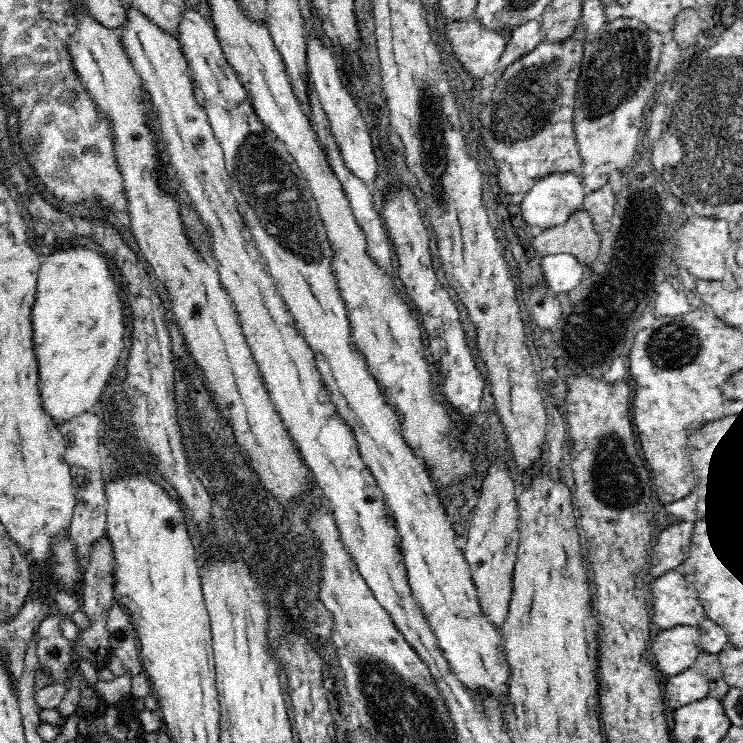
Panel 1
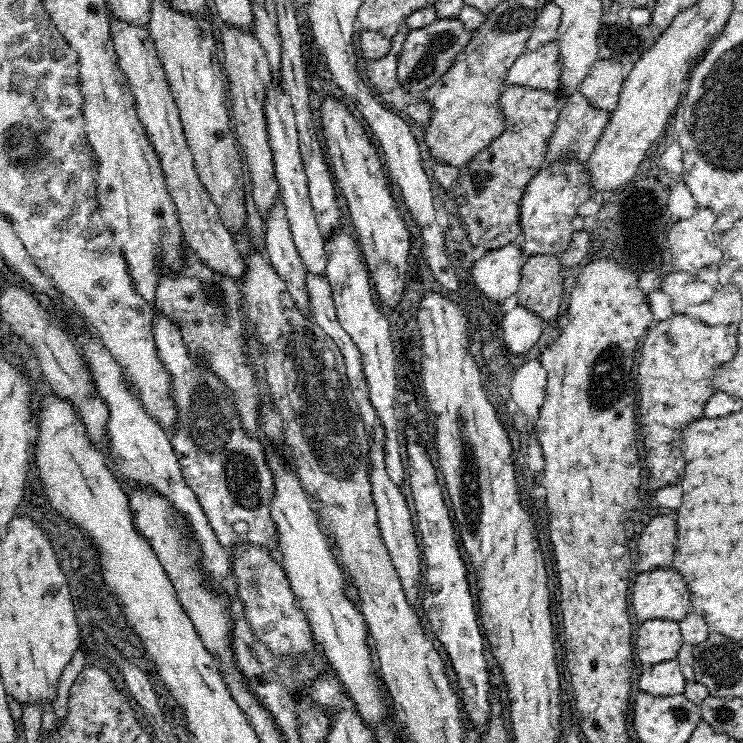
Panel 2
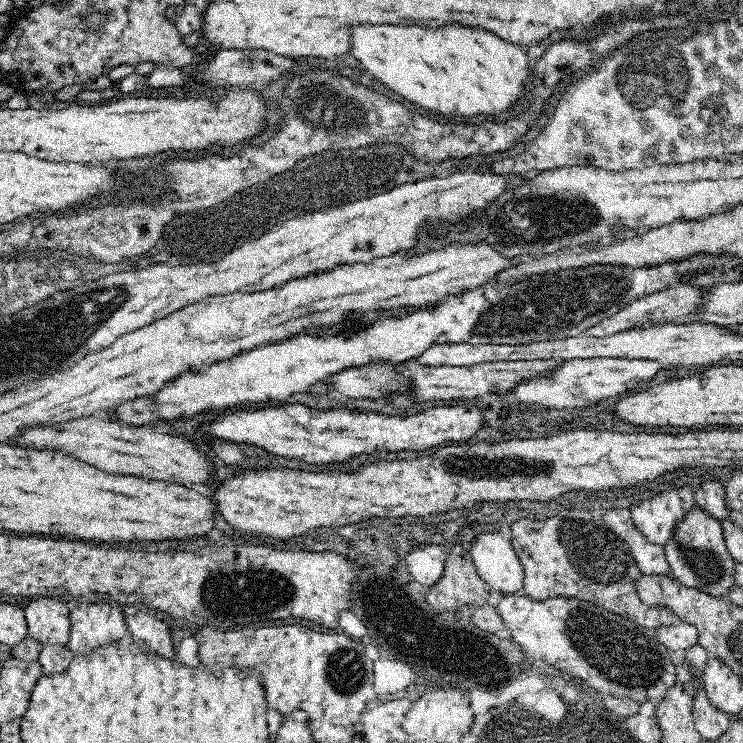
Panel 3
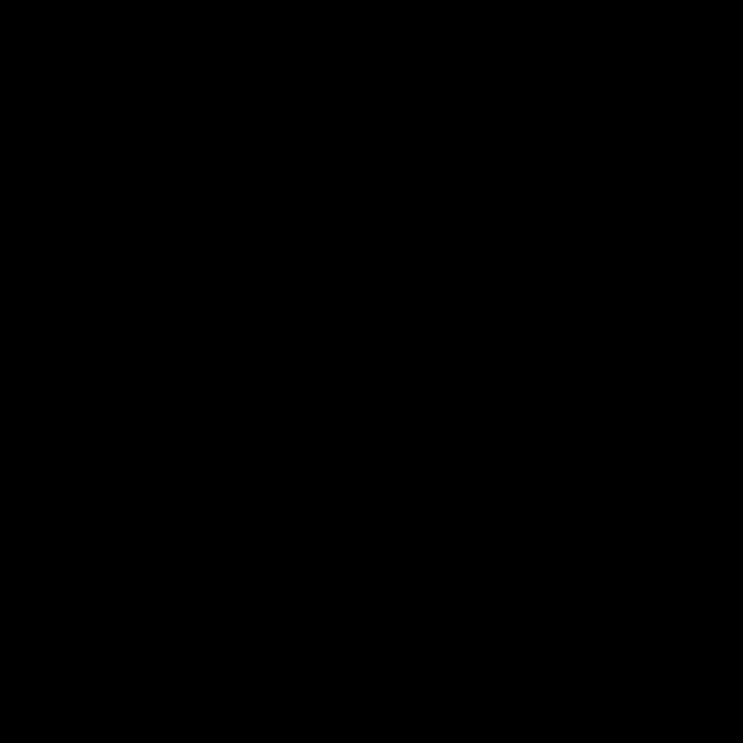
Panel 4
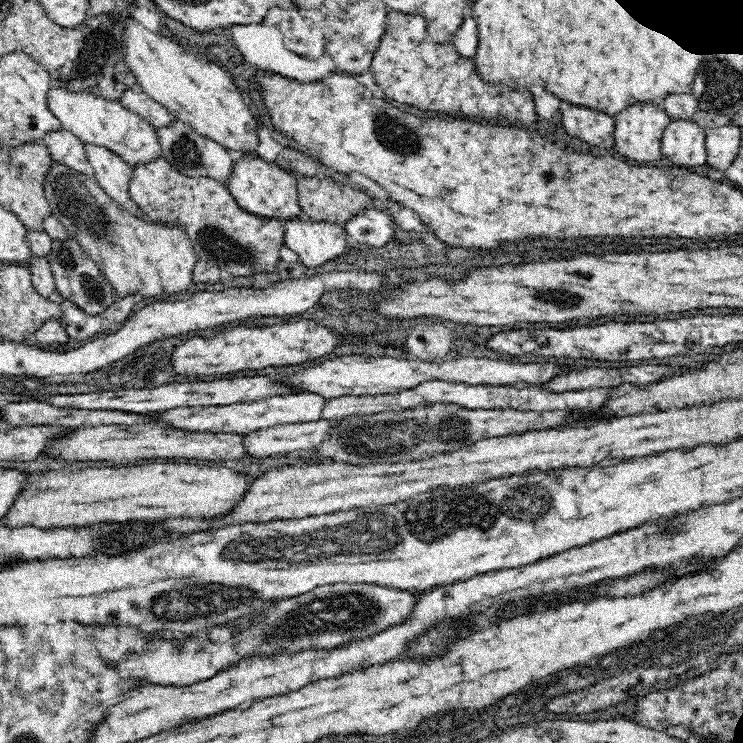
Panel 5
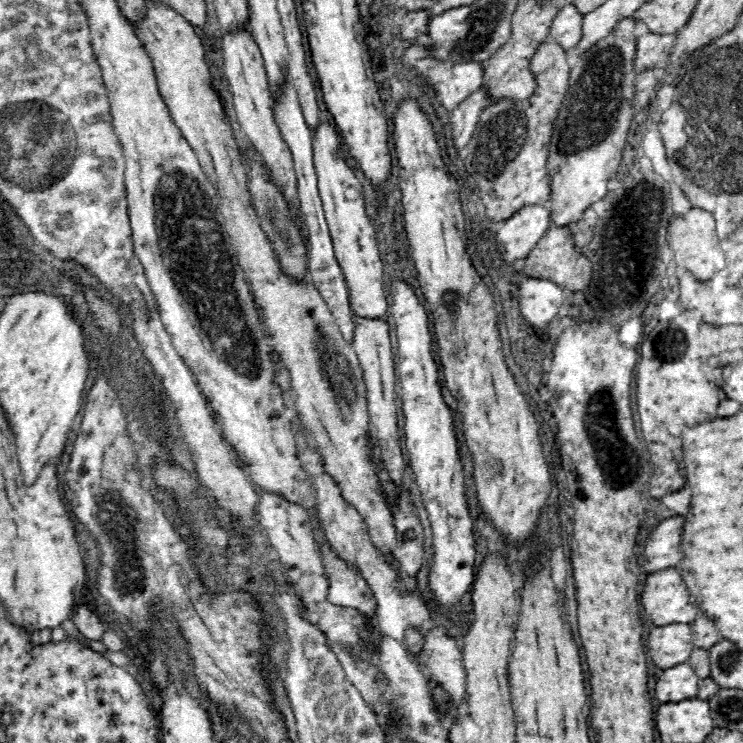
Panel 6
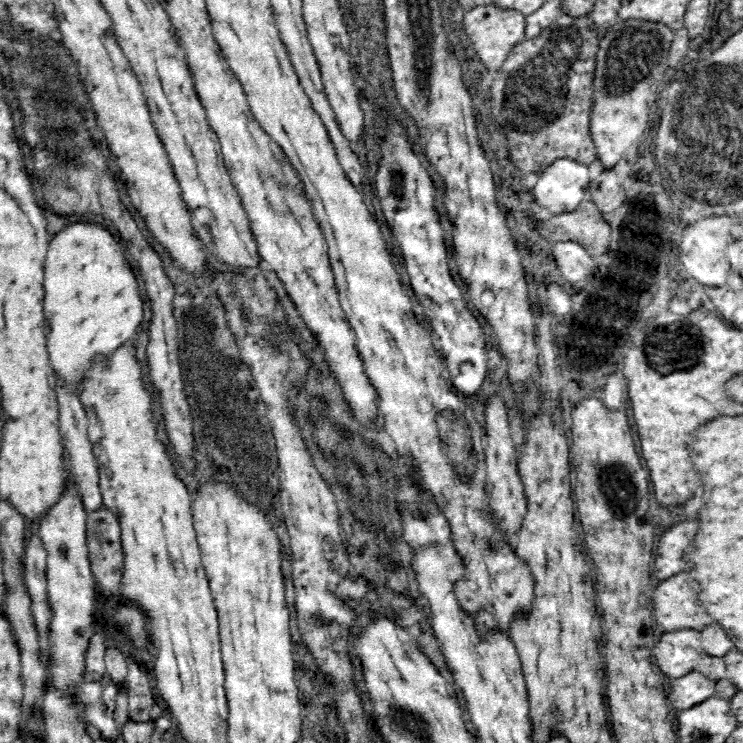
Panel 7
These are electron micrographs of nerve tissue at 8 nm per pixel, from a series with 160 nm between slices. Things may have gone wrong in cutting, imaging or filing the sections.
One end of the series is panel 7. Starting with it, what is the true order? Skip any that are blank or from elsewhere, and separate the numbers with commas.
7, 1, 3, 6, 2, 5

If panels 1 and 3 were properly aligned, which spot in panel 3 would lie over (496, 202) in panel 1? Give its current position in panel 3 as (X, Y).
(517, 523)

